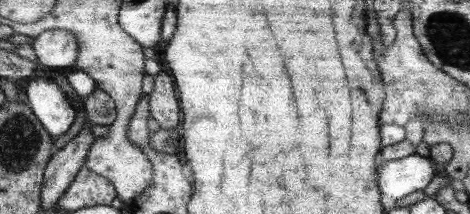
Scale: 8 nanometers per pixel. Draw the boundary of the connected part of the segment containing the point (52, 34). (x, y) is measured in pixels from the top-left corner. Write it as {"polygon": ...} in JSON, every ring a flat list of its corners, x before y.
{"polygon":[[47,30,33,42,33,50,39,66,43,64,51,70,63,70,67,74,67,68,77,66,79,62,81,42,69,30]]}

